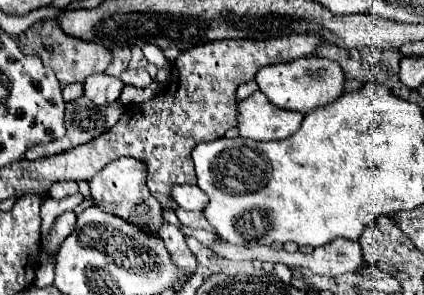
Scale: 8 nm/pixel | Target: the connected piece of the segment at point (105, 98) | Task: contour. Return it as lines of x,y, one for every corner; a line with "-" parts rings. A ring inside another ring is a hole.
93,74
85,80
85,96
95,104
111,104
119,98
123,90
123,82
115,76
107,74

